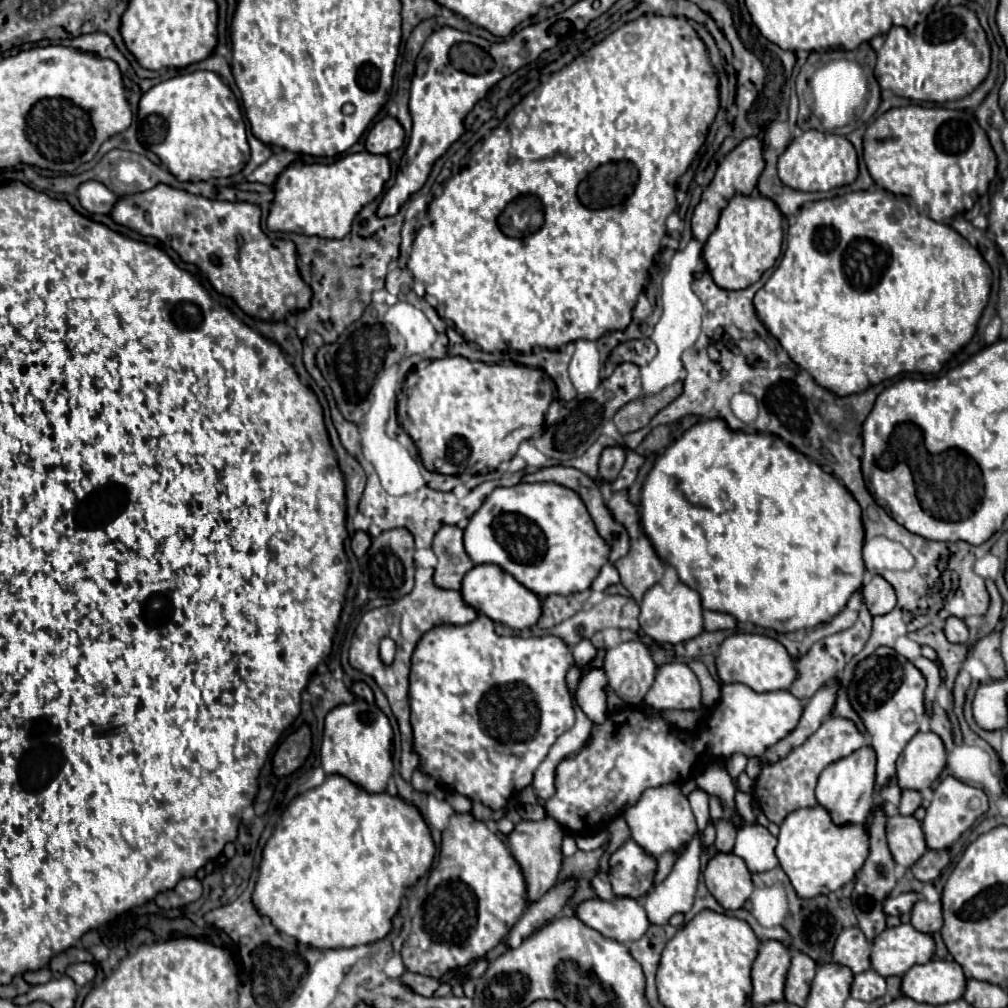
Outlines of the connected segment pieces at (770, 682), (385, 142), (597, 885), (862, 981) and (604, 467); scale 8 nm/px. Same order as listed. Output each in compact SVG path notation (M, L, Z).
M735 633L727 637L721 643L719 655L715 659L715 667L721 683L743 683L757 693L789 689L789 685L797 677L793 663L795 659L787 655L787 649L779 641L763 635L751 635L751 633Z
M385 117L385 119L377 121L371 127L371 131L367 133L365 149L369 153L375 153L375 155L387 155L387 153L401 147L403 137L405 137L405 131L399 125L399 121L391 119L391 117Z
M597 873L597 877L593 879L593 889L595 889L597 897L601 897L601 899L615 897L615 893L611 889L611 883L609 883L609 877L605 873Z
M873 969L865 971L863 975L855 975L851 985L851 997L869 1003L883 995L885 995L885 979L877 975Z
M623 445L607 447L601 453L601 461L599 461L599 477L601 477L601 481L613 481L617 477L617 473L621 471L623 463L625 463L625 447Z

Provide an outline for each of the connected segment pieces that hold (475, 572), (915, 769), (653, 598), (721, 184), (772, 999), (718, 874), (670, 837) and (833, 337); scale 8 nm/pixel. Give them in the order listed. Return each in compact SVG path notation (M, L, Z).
M475 565L471 571L467 571L461 583L461 595L469 607L511 629L531 627L541 617L541 603L537 595L525 589L519 581L515 581L513 575L503 571L499 565Z
M919 731L897 759L897 785L903 791L925 791L939 777L947 761L939 735Z
M661 583L651 587L641 603L639 625L645 635L655 639L657 643L683 643L697 637L703 631L703 607L701 597L695 589L687 587L685 583L677 583L671 591L665 591Z
M747 137L747 139L743 139L743 141L723 159L723 163L717 167L717 173L715 173L713 181L711 181L709 187L703 191L701 203L695 207L695 213L693 213L693 219L691 219L693 237L695 237L699 243L705 243L707 237L711 235L711 231L717 227L719 213L723 211L723 207L727 205L727 201L729 201L733 195L745 195L745 197L749 197L749 195L755 193L757 181L759 181L763 169L765 169L763 143L761 143L761 139L757 139L757 137Z
M765 941L753 963L751 1005L765 1007L783 1001L783 983L789 967L789 949L779 941Z
M717 853L715 859L707 863L703 873L705 885L709 893L717 899L717 903L729 911L743 909L751 897L753 881L747 865L737 855Z
M667 785L645 791L639 803L635 803L635 807L623 811L623 817L629 829L633 829L633 841L641 845L643 851L655 859L665 855L667 851L675 851L677 855L681 855L687 849L689 839L697 833L695 815L691 813L687 797L679 791L679 785Z
M877 187L875 191L855 191L855 193L847 193L843 197L815 201L809 207L801 209L795 223L789 225L787 249L783 253L783 259L777 265L777 269L773 271L771 279L755 293L753 305L755 305L757 317L761 319L761 323L779 341L779 345L787 351L791 361L797 363L803 371L807 371L815 379L817 385L821 385L827 391L833 391L839 397L845 397L845 395L853 395L853 393L863 393L865 389L879 385L881 381L891 379L899 373L937 375L943 369L943 365L973 339L977 321L989 301L989 291L991 291L989 277L993 279L991 267L983 261L981 253L969 245L967 239L963 239L951 227L917 213L915 205L911 205L911 201L907 197L893 195L893 193Z

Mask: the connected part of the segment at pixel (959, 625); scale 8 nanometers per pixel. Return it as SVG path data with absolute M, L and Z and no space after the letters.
M951 617L945 621L945 637L951 643L967 643L969 641L969 629L961 619Z

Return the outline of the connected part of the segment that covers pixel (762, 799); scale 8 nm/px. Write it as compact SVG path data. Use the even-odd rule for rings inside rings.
M829 717L803 745L795 747L795 751L791 751L785 759L763 767L761 775L755 781L753 799L757 801L757 805L765 813L765 817L771 823L779 825L789 813L803 809L803 807L815 807L817 805L815 785L817 785L817 777L821 775L821 771L827 765L865 747L865 743L867 743L867 739L857 731L853 721L841 719L841 717Z

